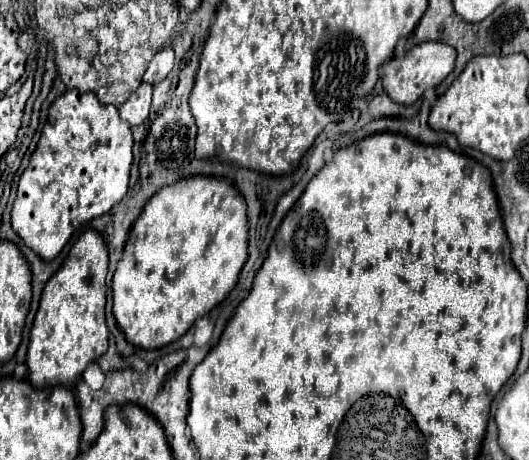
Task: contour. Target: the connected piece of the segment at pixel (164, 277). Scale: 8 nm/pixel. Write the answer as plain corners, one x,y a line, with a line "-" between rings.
190,176
158,190
154,198
146,202
142,214
134,222
112,280
114,316
126,334
126,340
138,348
154,350
184,336
196,318
208,314
236,286
246,258
246,200
230,180
218,176

